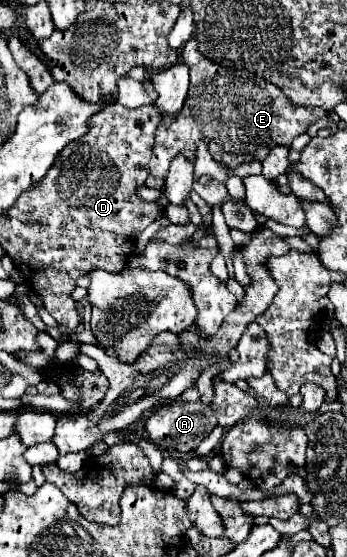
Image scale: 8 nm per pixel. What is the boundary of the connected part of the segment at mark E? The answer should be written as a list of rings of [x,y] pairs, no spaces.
[[[190,39],[182,47],[182,61],[190,67],[190,91],[186,97],[186,103],[178,115],[164,115],[154,137],[154,147],[148,163],[148,171],[152,177],[166,177],[166,171],[170,167],[170,161],[176,155],[184,155],[192,165],[196,163],[196,147],[198,141],[208,143],[208,151],[212,157],[222,165],[234,169],[242,161],[262,161],[274,147],[290,147],[292,139],[302,135],[316,119],[326,117],[328,113],[320,107],[296,107],[282,95],[278,87],[274,87],[270,81],[260,79],[244,69],[232,69],[232,67],[218,67],[210,63],[202,53],[198,53],[196,41]]]

